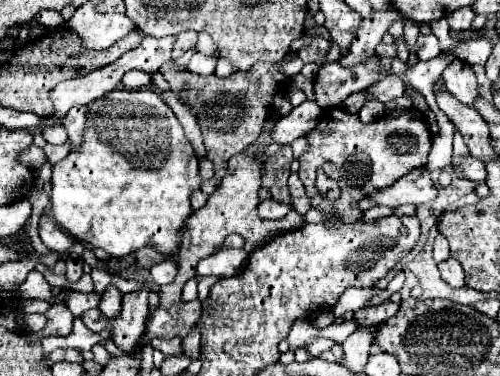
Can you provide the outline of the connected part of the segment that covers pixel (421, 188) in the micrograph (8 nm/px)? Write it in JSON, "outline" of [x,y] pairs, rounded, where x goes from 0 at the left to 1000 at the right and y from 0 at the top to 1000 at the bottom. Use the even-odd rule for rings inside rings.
{"outline":[[[852,444],[828,449],[816,465],[800,471],[788,492],[764,503],[764,508],[748,508],[740,519],[740,529],[752,545],[776,545],[776,551],[792,551],[792,545],[808,545],[808,540],[856,540],[872,524],[872,503],[868,487],[860,476],[860,460],[852,455]]]}

